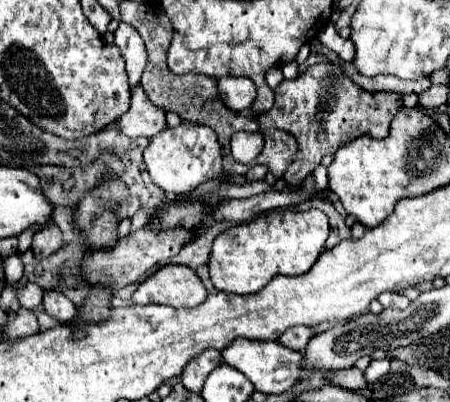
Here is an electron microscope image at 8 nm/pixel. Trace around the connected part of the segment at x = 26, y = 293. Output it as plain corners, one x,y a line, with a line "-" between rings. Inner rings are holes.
29,281
29,283
25,283
23,287
17,289
17,299
19,299
19,303
25,309
35,309
43,301
43,289
39,285
35,285
35,283

